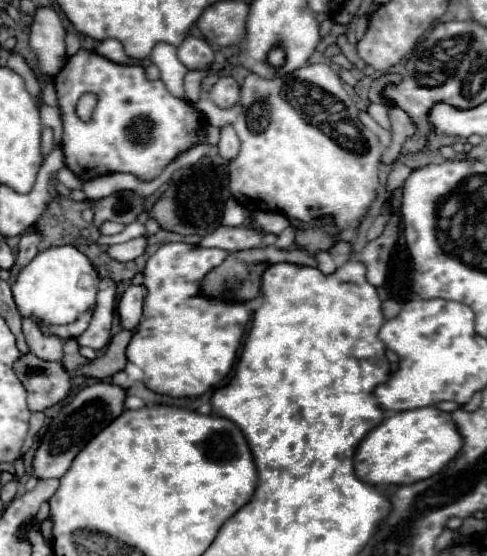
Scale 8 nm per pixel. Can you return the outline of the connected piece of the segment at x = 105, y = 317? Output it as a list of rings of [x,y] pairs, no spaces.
[[[105,279],[101,291],[97,293],[97,307],[89,323],[89,329],[77,337],[79,345],[87,345],[99,351],[109,343],[111,325],[115,319],[115,305],[117,305],[117,283],[113,279]]]

